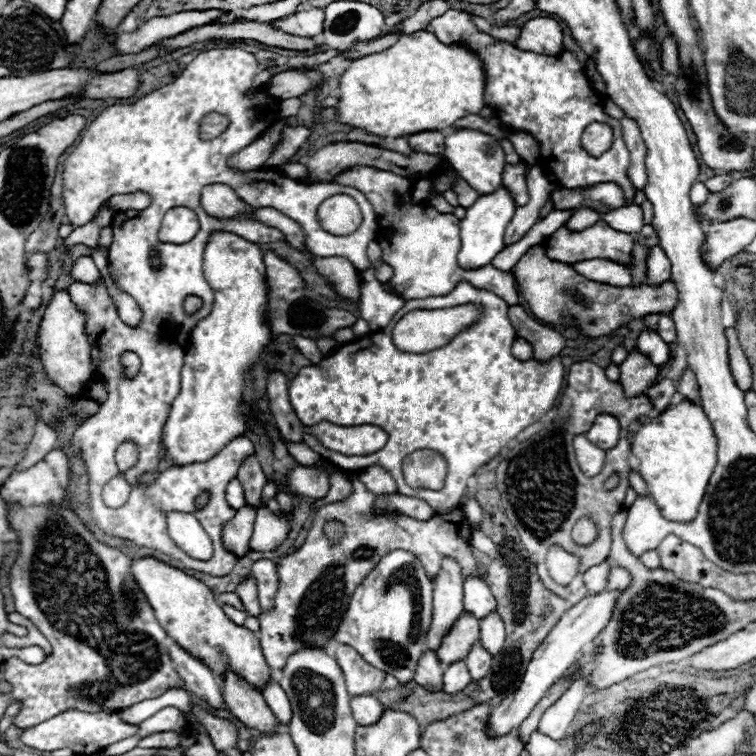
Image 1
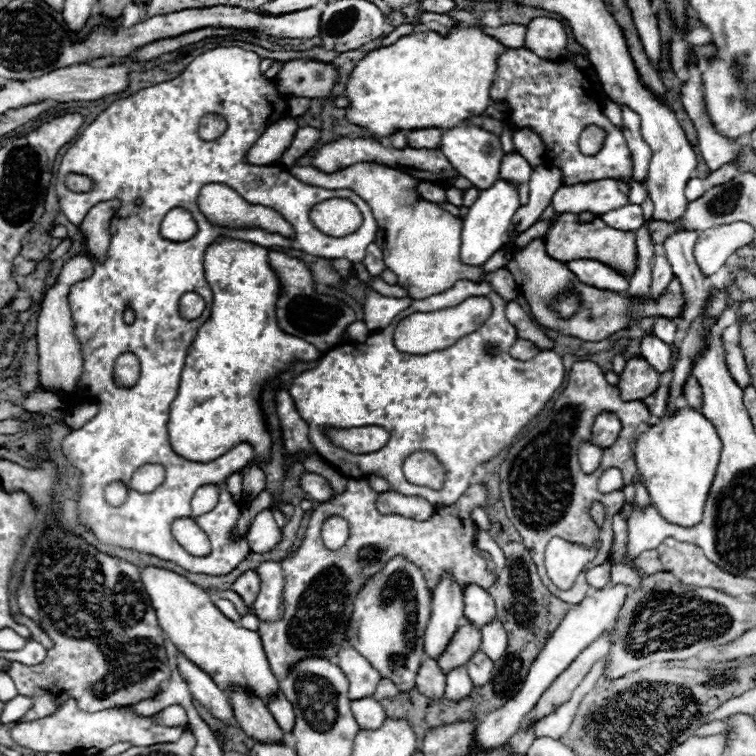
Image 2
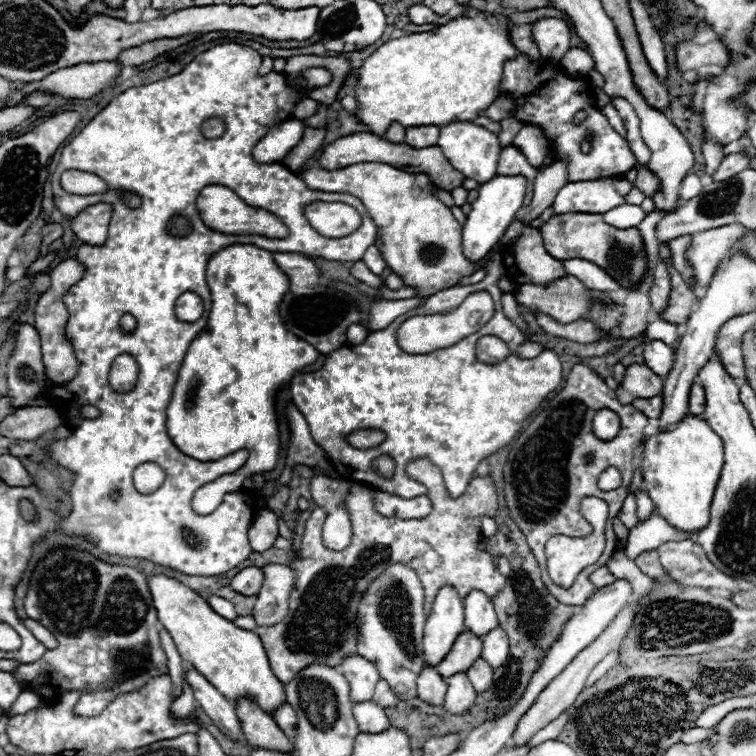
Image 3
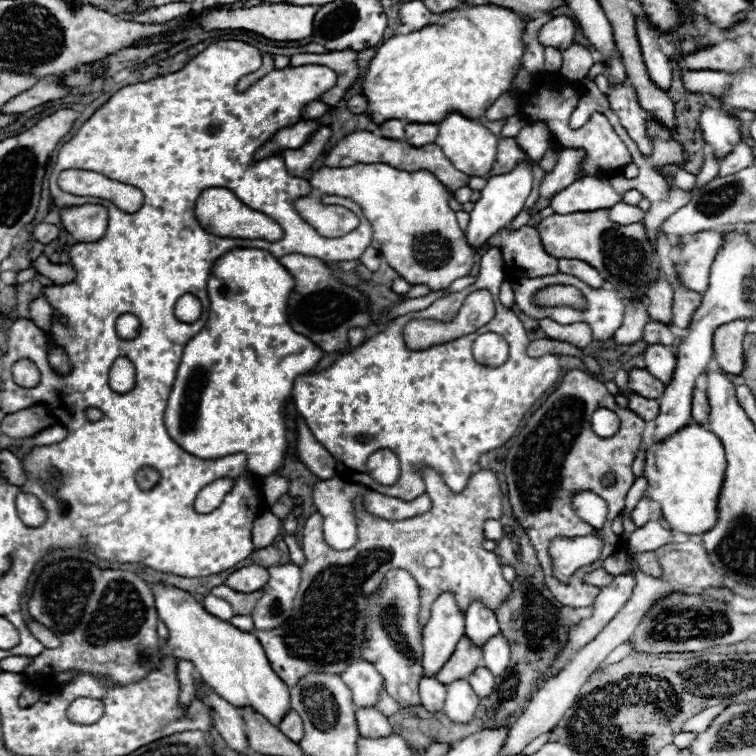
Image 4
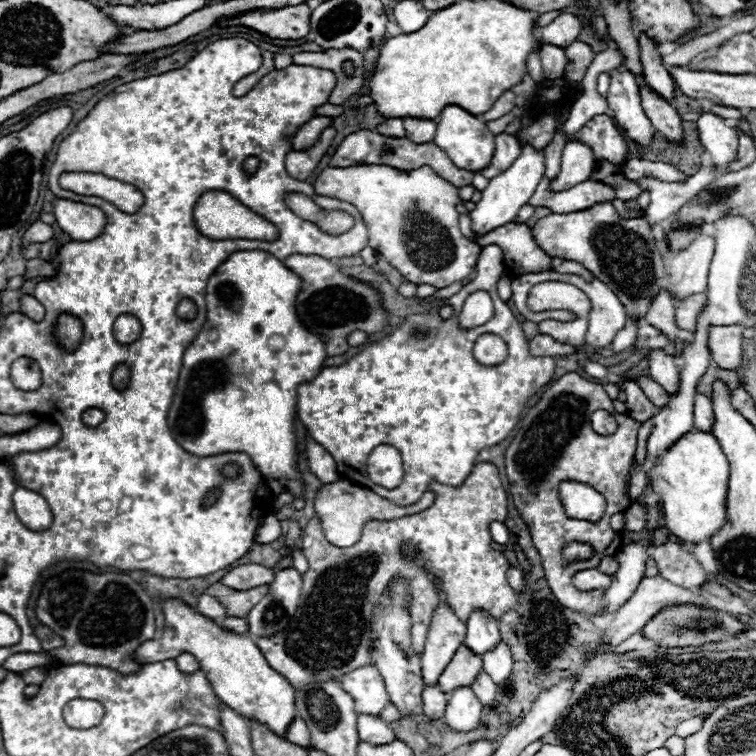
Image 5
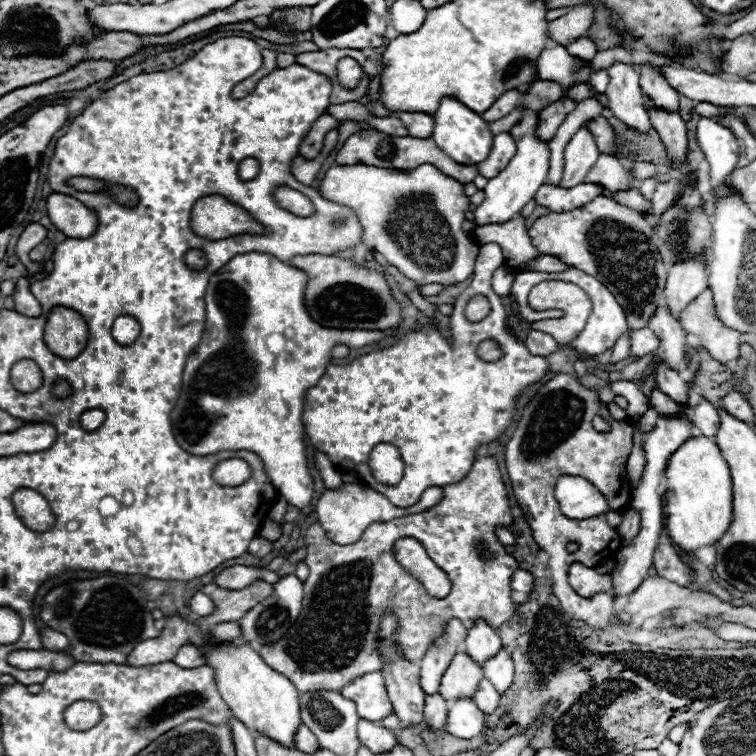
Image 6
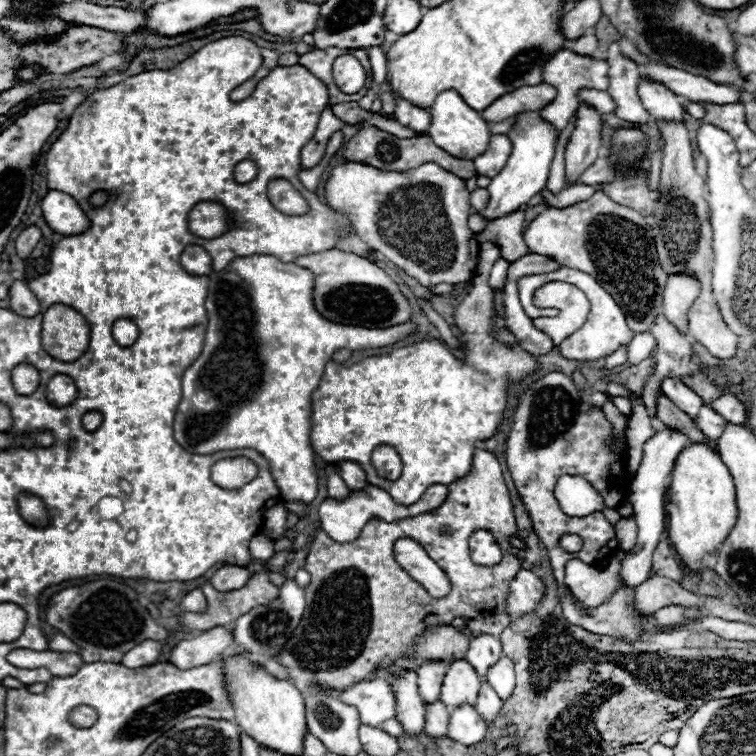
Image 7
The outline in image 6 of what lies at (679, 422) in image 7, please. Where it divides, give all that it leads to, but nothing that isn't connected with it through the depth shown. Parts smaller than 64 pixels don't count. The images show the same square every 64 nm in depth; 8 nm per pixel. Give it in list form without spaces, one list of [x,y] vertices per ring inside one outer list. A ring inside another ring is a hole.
[[[654,388],[650,394],[650,402],[660,414],[678,414],[678,406],[672,398],[668,398],[660,388]]]

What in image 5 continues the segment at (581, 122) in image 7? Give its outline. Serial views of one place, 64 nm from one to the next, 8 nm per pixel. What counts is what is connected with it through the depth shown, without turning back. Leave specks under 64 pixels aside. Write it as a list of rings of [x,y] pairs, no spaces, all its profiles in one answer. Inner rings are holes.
[[[568,142],[562,150],[560,172],[554,180],[550,180],[550,188],[564,190],[568,186],[576,186],[576,182],[584,182],[584,178],[590,178],[592,168],[594,168],[592,150],[582,142]]]

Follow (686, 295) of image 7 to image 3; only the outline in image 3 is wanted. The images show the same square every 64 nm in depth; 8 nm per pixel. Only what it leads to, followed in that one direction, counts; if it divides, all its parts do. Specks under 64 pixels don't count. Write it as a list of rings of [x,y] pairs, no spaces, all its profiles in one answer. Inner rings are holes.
[[[732,224],[704,230],[692,236],[692,246],[688,248],[688,260],[696,270],[698,286],[706,286],[712,280],[716,268],[724,262],[730,244],[742,240],[746,232],[748,232],[746,226]]]

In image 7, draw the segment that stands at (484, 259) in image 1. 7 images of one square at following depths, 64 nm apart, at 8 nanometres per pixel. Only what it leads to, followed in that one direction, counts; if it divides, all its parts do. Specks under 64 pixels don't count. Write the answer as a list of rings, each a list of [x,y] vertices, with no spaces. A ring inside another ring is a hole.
[[[520,112],[516,124],[508,130],[508,138],[512,142],[512,154],[506,166],[500,170],[498,176],[492,178],[490,186],[486,188],[490,194],[490,202],[480,212],[486,220],[504,218],[516,210],[520,210],[532,196],[536,196],[548,180],[548,170],[554,158],[554,144],[558,138],[558,130],[554,130],[548,122],[540,118],[540,112]]]

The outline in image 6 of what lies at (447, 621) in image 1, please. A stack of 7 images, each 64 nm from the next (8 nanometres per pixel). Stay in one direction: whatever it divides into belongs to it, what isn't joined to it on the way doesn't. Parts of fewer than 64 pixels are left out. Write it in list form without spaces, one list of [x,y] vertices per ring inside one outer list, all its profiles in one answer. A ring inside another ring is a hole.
[[[450,618],[444,634],[438,636],[432,646],[426,650],[426,656],[420,662],[420,682],[426,694],[434,694],[438,692],[440,686],[440,678],[446,672],[448,664],[452,662],[454,654],[458,652],[460,644],[466,638],[466,626],[458,620],[458,618]]]

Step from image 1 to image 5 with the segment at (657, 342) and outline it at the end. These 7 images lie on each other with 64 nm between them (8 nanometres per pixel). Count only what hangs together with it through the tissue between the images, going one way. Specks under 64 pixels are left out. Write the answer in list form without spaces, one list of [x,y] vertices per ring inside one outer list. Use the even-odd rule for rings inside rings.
[[[662,348],[648,352],[648,372],[652,378],[656,378],[656,382],[660,382],[660,386],[664,386],[664,390],[668,390],[668,394],[678,390],[676,358],[666,354]]]

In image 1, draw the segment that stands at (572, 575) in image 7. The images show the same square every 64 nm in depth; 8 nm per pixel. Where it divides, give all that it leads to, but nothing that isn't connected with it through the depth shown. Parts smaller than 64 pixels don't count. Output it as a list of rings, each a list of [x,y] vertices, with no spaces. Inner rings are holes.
[[[602,562],[600,566],[592,566],[590,570],[586,570],[584,572],[584,584],[586,584],[586,588],[592,594],[604,592],[606,584],[608,584],[608,572],[610,572],[610,566],[606,562]]]

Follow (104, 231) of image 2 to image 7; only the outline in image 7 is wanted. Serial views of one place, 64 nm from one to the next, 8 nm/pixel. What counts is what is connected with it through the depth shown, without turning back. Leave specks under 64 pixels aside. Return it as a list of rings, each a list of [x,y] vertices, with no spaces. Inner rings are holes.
[[[50,190],[42,200],[42,212],[48,226],[58,234],[76,236],[90,228],[90,220],[80,204],[64,192]]]

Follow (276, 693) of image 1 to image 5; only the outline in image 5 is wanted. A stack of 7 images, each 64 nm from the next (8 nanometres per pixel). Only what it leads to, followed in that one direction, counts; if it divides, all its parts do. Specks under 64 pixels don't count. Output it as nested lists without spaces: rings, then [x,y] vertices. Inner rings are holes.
[[[296,716],[292,722],[290,722],[290,726],[288,726],[288,730],[286,730],[288,734],[286,734],[286,738],[290,740],[290,742],[296,742],[296,746],[308,746],[308,742],[310,742],[310,732],[308,732],[308,728],[306,728],[306,724],[304,724],[304,720],[300,718],[300,716]]]

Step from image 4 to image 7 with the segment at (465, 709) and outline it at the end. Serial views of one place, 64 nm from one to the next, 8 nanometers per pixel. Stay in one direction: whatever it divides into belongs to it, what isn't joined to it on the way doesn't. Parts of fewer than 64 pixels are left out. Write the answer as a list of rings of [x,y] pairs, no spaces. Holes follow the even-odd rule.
[[[462,704],[450,710],[450,722],[448,722],[448,736],[462,744],[476,744],[486,734],[486,722],[476,712],[474,706]]]

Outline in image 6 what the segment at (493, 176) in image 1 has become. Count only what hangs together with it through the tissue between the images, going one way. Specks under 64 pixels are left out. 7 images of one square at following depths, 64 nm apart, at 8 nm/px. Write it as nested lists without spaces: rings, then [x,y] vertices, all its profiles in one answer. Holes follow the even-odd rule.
[[[444,98],[438,112],[432,116],[434,118],[434,132],[432,132],[432,140],[436,142],[436,146],[446,152],[454,162],[464,164],[464,166],[476,166],[480,162],[484,162],[492,150],[492,132],[488,128],[488,122],[484,122],[480,118],[480,114],[472,112],[470,108],[466,108],[464,104],[460,104],[454,98]]]

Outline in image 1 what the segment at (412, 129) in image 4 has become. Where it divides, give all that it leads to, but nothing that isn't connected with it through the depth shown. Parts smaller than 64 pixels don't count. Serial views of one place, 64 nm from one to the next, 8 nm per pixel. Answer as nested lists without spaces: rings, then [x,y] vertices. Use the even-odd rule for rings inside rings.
[[[426,130],[408,136],[408,144],[416,152],[442,154],[444,152],[444,134],[440,130]]]

